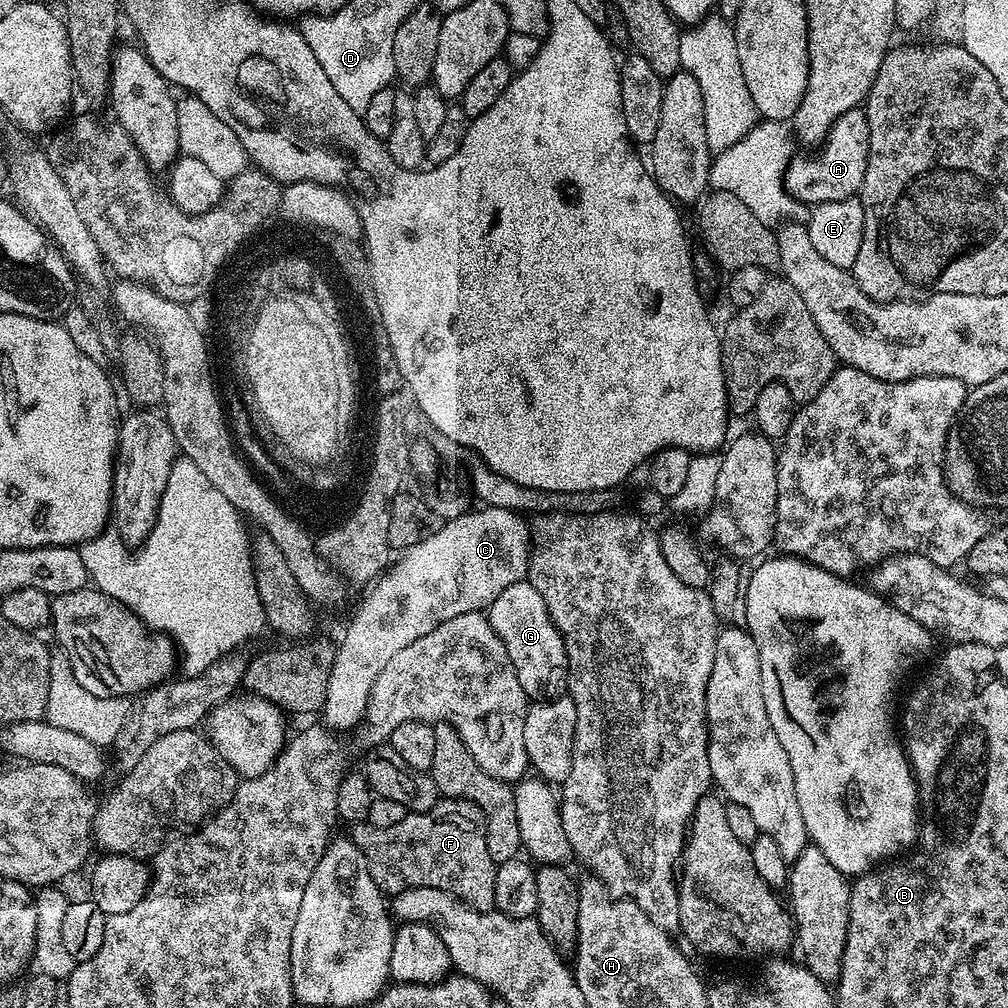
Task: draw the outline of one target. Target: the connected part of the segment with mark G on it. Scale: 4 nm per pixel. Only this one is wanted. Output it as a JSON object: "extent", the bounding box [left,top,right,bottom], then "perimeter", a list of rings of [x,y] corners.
{"extent":[486,579,568,701],"perimeter":[[[527,579],[506,586],[506,590],[494,598],[486,615],[490,626],[494,626],[494,634],[498,634],[506,646],[514,674],[518,674],[518,682],[522,682],[522,690],[526,690],[529,701],[557,700],[567,693],[568,655],[564,639],[546,610],[546,602],[542,602],[542,594],[538,594]]]}

